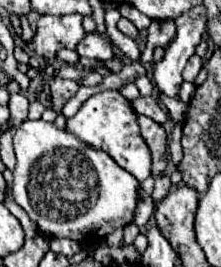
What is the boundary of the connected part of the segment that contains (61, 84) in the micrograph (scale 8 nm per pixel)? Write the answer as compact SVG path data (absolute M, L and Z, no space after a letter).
M60 77L50 79L50 89L52 89L52 101L54 101L54 109L60 111L68 99L72 99L78 91L78 87L74 87L74 81L66 81Z

